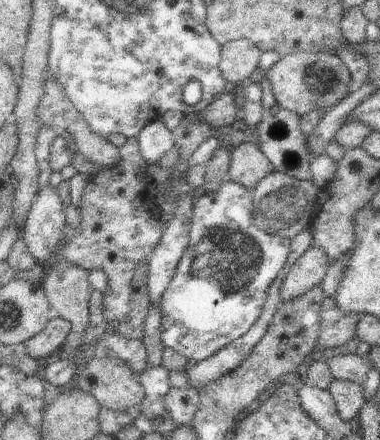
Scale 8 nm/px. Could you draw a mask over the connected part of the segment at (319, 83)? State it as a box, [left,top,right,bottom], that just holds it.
[267,52,351,117]

